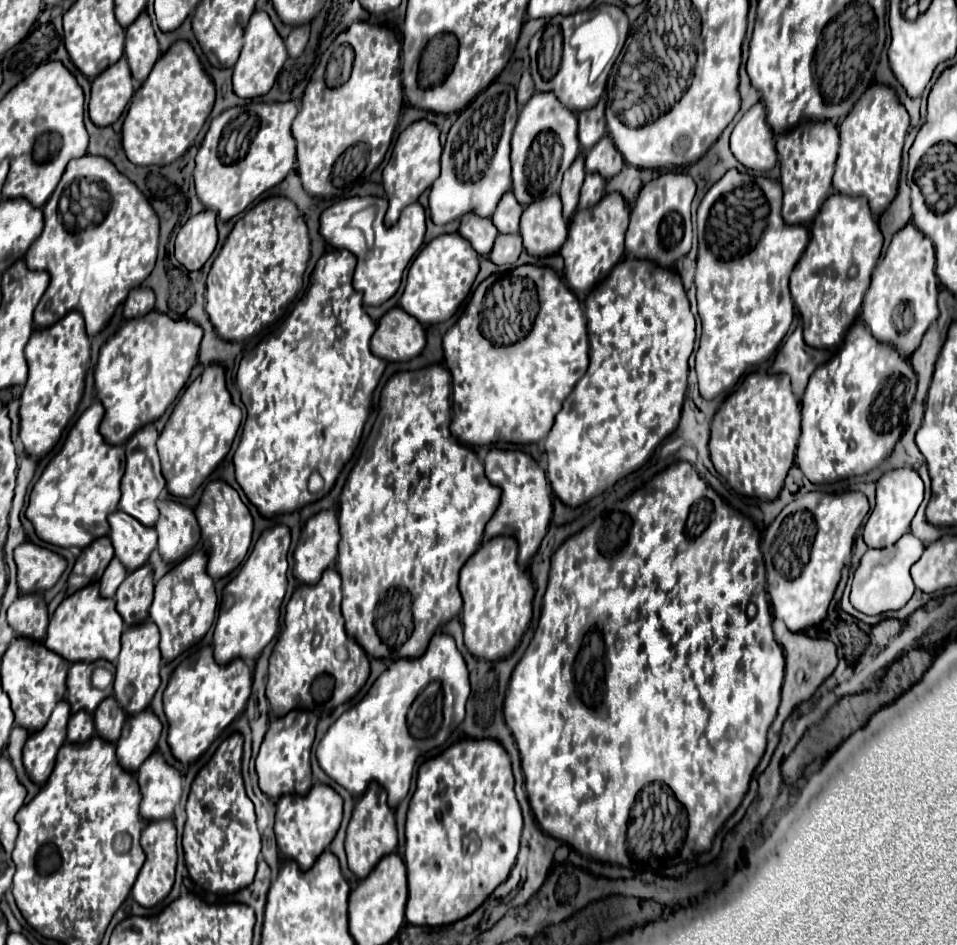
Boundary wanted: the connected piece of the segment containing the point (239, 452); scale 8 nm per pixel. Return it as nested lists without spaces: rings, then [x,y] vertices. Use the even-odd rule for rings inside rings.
[[[334,250],[322,256],[314,268],[314,280],[308,292],[298,300],[278,334],[260,342],[240,362],[236,384],[248,410],[248,418],[240,444],[234,452],[236,482],[266,518],[290,514],[324,498],[362,438],[362,430],[370,414],[372,392],[384,374],[386,362],[374,356],[368,348],[376,322],[366,314],[362,296],[352,288],[354,266],[356,256],[348,250]],[[314,470],[318,470],[326,482],[324,490],[318,494],[308,492],[308,478]]]

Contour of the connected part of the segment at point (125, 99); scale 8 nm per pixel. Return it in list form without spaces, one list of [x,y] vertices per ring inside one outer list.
[[[120,58],[91,83],[90,106],[88,106],[90,120],[96,126],[114,124],[124,112],[132,94],[134,86],[130,68],[126,58]]]

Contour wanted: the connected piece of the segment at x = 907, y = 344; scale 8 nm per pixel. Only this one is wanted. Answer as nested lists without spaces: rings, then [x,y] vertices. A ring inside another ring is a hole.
[[[908,224],[894,234],[886,256],[874,268],[872,284],[864,296],[864,304],[862,304],[864,324],[870,328],[872,336],[878,342],[896,346],[902,358],[910,358],[914,354],[930,322],[940,316],[936,304],[938,278],[936,274],[932,274],[934,266],[936,266],[936,258],[934,258],[934,248],[930,238],[926,238],[922,232],[918,232],[918,228]]]

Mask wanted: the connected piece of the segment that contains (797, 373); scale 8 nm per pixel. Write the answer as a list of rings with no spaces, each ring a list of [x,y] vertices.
[[[798,326],[782,344],[782,348],[778,350],[774,364],[772,364],[772,372],[776,374],[788,374],[792,378],[792,388],[798,400],[802,400],[808,378],[812,376],[812,372],[826,364],[830,360],[830,352],[828,350],[818,350],[818,348],[810,348],[804,340],[802,340],[802,326]]]

